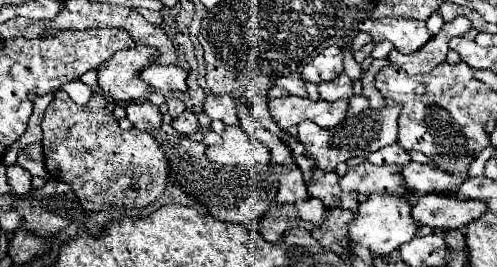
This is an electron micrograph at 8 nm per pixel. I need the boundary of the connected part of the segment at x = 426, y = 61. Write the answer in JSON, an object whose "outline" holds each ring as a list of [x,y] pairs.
{"outline":[[[457,17],[449,23],[445,23],[445,27],[419,51],[411,53],[411,55],[403,55],[397,49],[393,49],[389,53],[389,61],[397,67],[401,67],[403,71],[407,71],[409,75],[417,75],[417,73],[429,73],[433,67],[437,67],[439,63],[445,61],[445,51],[447,51],[447,43],[455,37],[455,35],[463,35],[471,29],[471,21],[465,17]]]}

